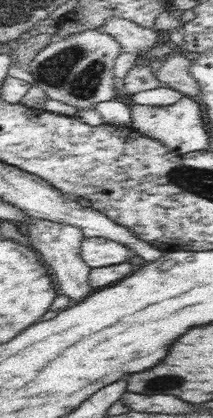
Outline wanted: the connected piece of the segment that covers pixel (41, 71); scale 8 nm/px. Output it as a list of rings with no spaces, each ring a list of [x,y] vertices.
[[[100,28],[88,29],[59,41],[53,40],[31,60],[28,71],[50,99],[79,108],[76,117],[90,126],[98,126],[104,123],[104,119],[96,105],[112,101],[119,95],[112,80],[115,77],[115,60],[122,53],[120,47],[120,43],[111,34]]]

